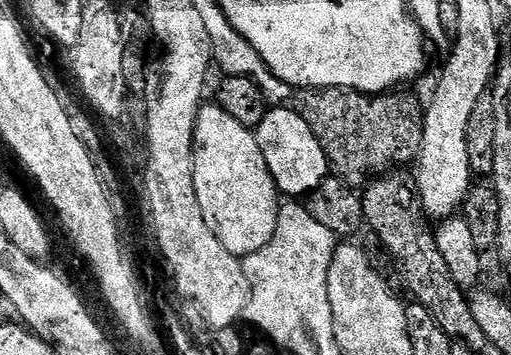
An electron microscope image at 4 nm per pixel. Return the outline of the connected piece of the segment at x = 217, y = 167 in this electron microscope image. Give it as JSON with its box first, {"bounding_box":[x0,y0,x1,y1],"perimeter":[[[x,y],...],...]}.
{"bounding_box":[193,102,281,258],"perimeter":[[[207,102],[199,110],[195,147],[193,186],[201,214],[205,214],[205,222],[211,227],[213,234],[217,234],[221,246],[225,246],[225,250],[229,250],[234,256],[242,258],[261,250],[277,230],[281,193],[265,166],[265,154],[261,154],[261,146],[257,146],[254,131],[237,122],[237,118],[220,108],[218,103]]]}

